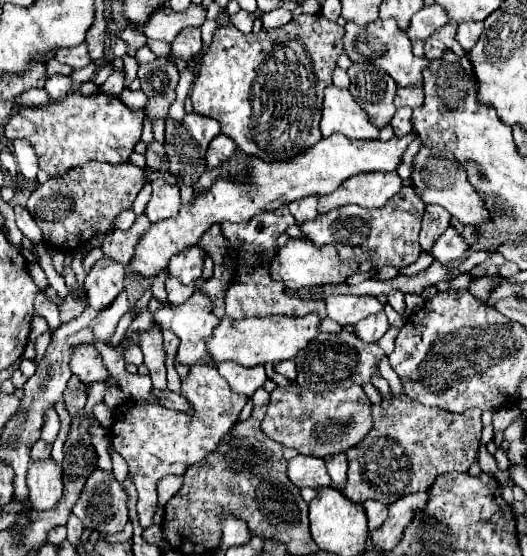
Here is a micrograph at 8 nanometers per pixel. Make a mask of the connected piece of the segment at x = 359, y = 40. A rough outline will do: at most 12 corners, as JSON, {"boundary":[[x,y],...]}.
{"boundary":[[390,20],[346,22],[344,50],[398,86],[420,86],[430,64]]}

